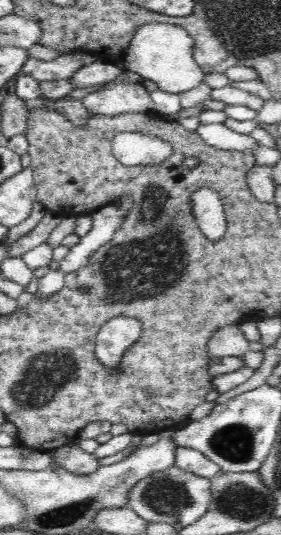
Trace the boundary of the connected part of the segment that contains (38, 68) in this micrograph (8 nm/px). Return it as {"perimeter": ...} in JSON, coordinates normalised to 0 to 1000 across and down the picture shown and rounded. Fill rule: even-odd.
{"perimeter":[[[263,95],[263,101],[214,101],[185,114],[100,108],[78,123],[78,140],[107,140],[135,151],[246,148],[295,121],[320,121],[345,107],[317,99]]]}

